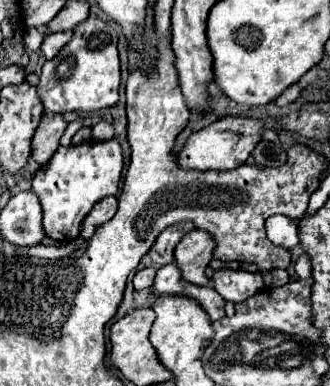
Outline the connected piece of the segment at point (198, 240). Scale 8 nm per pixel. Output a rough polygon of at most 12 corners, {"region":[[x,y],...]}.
{"region":[[192,230],[174,258],[184,280],[208,284],[204,270],[216,242],[206,230]]}

